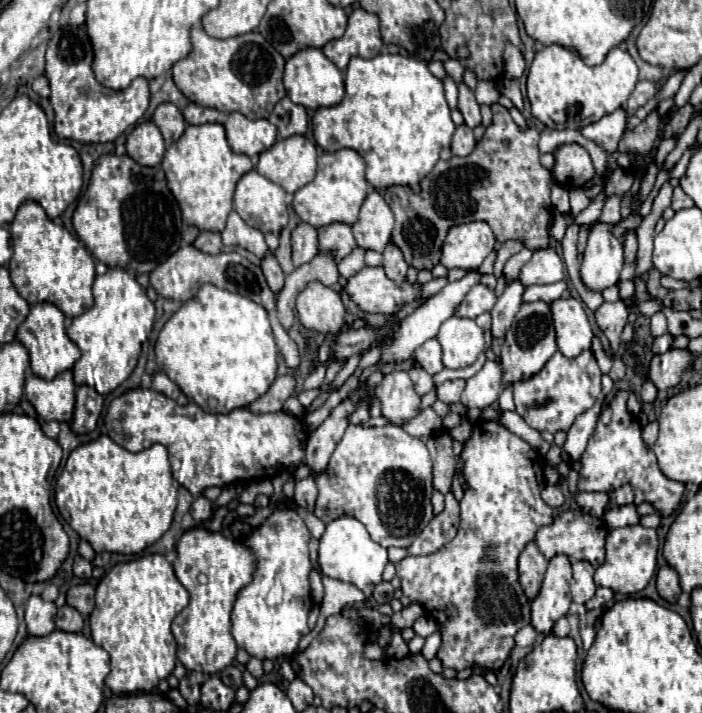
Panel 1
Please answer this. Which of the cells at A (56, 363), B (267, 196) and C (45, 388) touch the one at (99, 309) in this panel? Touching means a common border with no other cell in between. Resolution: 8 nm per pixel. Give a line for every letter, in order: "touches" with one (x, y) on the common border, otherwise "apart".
A: touches (75, 345)
B: apart
C: touches (73, 377)

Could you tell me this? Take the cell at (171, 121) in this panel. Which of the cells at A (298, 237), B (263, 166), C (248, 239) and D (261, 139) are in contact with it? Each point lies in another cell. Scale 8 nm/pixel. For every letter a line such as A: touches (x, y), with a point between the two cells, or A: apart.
A: apart
B: apart
C: apart
D: apart

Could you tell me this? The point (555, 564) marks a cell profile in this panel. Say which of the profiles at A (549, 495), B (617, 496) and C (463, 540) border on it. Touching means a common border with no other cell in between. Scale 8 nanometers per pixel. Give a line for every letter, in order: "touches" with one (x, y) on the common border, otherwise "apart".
A: apart
B: apart
C: touches (530, 612)

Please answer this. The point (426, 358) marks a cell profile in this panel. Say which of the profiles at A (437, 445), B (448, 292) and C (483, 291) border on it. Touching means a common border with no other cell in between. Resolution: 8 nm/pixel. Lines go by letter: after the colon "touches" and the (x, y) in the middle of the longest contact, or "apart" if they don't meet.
A: apart
B: touches (421, 344)
C: apart

